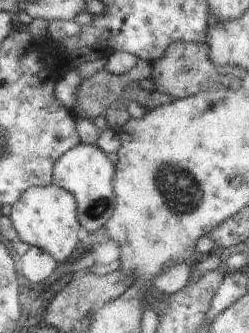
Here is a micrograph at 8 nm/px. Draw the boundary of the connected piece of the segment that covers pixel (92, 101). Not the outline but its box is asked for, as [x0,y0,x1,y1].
[72,60,153,131]

